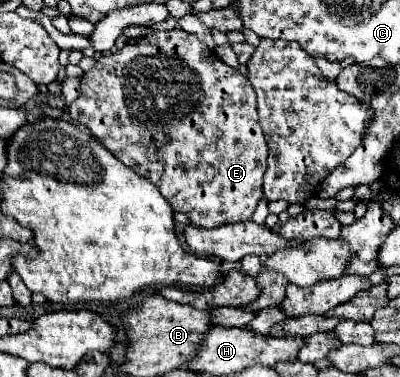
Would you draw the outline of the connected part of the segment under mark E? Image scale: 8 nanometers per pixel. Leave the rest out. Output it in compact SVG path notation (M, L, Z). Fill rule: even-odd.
M183 29L173 31L155 31L151 37L131 39L125 43L123 49L103 53L95 67L89 69L81 77L81 95L69 105L69 113L75 123L85 125L95 139L99 139L115 157L119 157L127 167L131 167L141 177L149 179L153 185L159 187L161 195L171 203L171 207L179 213L185 213L193 225L197 227L217 227L231 221L249 221L259 199L263 197L263 175L267 169L267 143L261 133L261 125L257 119L255 109L255 89L251 87L251 81L241 75L235 67L229 67L223 63L213 49L209 49L203 41L197 39L197 35L191 35Z

